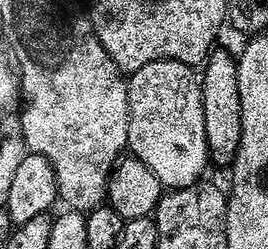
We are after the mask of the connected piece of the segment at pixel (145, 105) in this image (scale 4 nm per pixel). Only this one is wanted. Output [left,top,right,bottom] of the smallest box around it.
[127,61,209,190]

